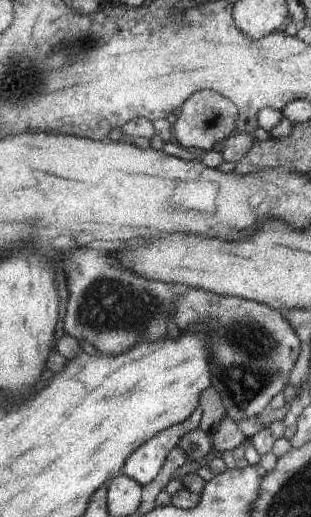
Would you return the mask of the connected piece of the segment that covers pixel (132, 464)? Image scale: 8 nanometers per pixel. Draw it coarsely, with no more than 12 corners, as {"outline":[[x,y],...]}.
{"outline":[[200,407],[132,452],[121,473],[145,486],[166,456],[198,430]]}

